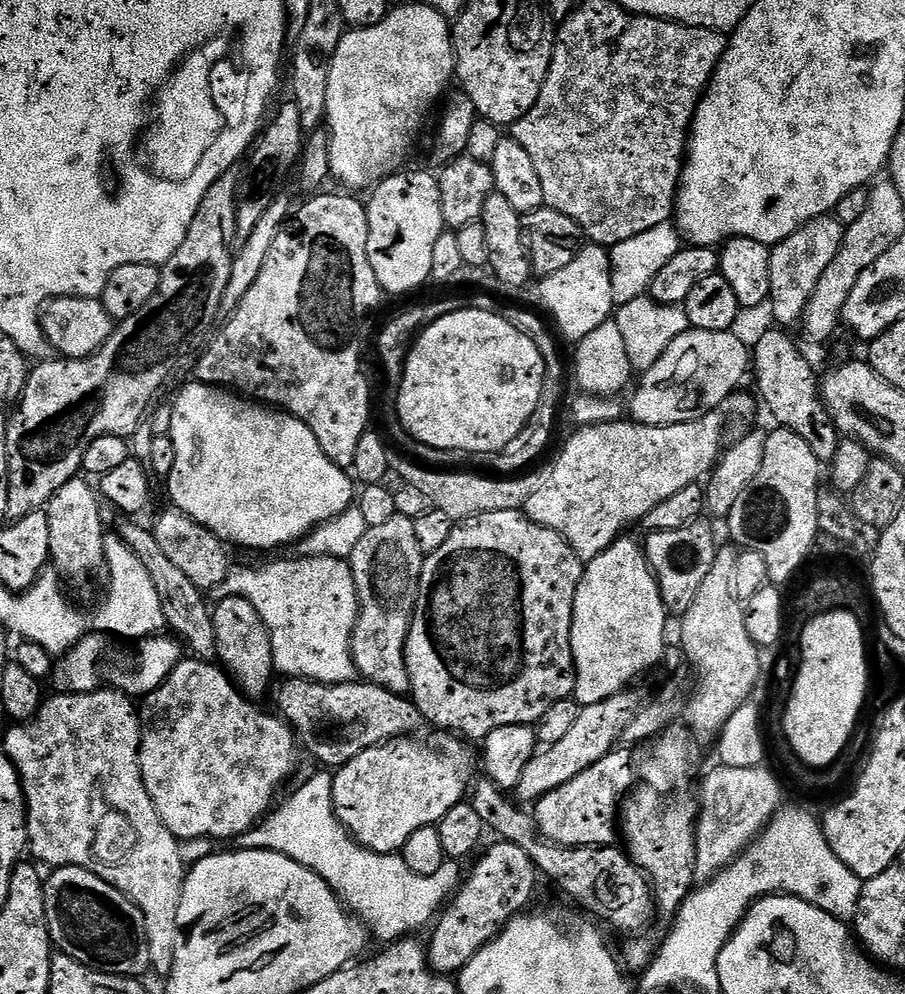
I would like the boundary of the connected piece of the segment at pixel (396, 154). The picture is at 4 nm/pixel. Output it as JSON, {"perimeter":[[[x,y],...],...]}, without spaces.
{"perimeter":[[[416,2],[416,4],[404,4],[401,8],[393,7],[391,11],[389,11],[388,16],[386,18],[382,18],[382,22],[378,22],[374,26],[370,26],[369,28],[354,28],[348,31],[345,31],[344,37],[342,38],[342,42],[338,42],[338,50],[334,50],[334,58],[330,62],[330,83],[326,85],[326,127],[328,130],[328,135],[330,136],[330,170],[332,171],[331,179],[333,181],[337,180],[340,184],[345,184],[345,189],[348,190],[356,190],[352,188],[365,188],[365,190],[371,189],[373,186],[380,183],[381,180],[384,179],[385,176],[393,175],[401,169],[405,167],[404,164],[408,160],[408,155],[412,152],[412,147],[416,144],[416,135],[419,134],[420,131],[424,128],[424,119],[428,116],[428,111],[431,110],[432,107],[435,106],[436,103],[440,100],[440,95],[443,94],[444,91],[448,88],[448,83],[453,83],[454,77],[456,74],[456,50],[452,47],[452,29],[450,27],[449,17],[443,16],[441,12],[438,10],[434,10],[430,6],[426,6],[422,2]]]}

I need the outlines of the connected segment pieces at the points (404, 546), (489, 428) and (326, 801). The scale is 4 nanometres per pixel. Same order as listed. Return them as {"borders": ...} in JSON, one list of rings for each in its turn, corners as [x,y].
{"borders":[[[[398,514],[383,526],[368,528],[366,534],[362,534],[362,539],[358,541],[358,546],[354,546],[352,555],[347,557],[347,562],[354,574],[354,586],[360,603],[360,613],[352,631],[352,660],[356,664],[357,673],[369,684],[377,684],[391,692],[407,693],[408,667],[404,661],[404,647],[412,629],[412,621],[418,615],[418,605],[422,600],[420,572],[422,576],[426,568],[418,538],[414,538],[413,517]]],[[[463,306],[456,312],[448,312],[442,317],[428,324],[415,337],[414,343],[408,350],[407,360],[404,363],[404,374],[398,385],[400,393],[396,396],[396,412],[401,426],[409,432],[418,442],[428,447],[441,448],[442,450],[475,452],[500,452],[507,444],[515,445],[521,439],[522,433],[529,427],[530,421],[537,410],[541,400],[545,399],[544,382],[546,383],[546,369],[542,353],[538,346],[522,329],[515,325],[499,311],[487,312],[486,310]]],[[[317,770],[305,785],[293,791],[293,796],[285,804],[277,803],[256,827],[236,837],[235,847],[246,852],[250,850],[277,852],[286,858],[294,858],[294,862],[314,870],[314,874],[322,877],[336,891],[348,911],[358,917],[360,923],[375,939],[377,936],[378,939],[384,940],[383,942],[395,942],[401,938],[411,937],[419,928],[427,929],[437,919],[438,913],[445,907],[449,897],[459,889],[462,883],[461,865],[457,861],[445,859],[442,870],[438,870],[438,874],[423,876],[414,874],[414,870],[406,866],[403,855],[372,852],[362,847],[336,816],[332,801],[332,777],[331,771]]]]}

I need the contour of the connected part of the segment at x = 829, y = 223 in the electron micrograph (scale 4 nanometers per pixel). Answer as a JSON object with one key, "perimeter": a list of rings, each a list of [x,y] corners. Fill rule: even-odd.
{"perimeter":[[[835,215],[820,216],[811,220],[809,224],[803,224],[790,238],[786,238],[781,244],[771,249],[770,258],[770,309],[772,316],[777,320],[777,325],[788,326],[803,317],[806,306],[814,294],[814,286],[826,274],[826,266],[834,262],[834,258],[840,253],[840,247],[844,241],[845,225],[836,219]]]}

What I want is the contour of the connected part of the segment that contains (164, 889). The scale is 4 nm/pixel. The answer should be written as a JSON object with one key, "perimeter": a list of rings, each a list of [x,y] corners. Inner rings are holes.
{"perimeter":[[[111,686],[99,688],[96,692],[77,692],[75,696],[65,696],[63,694],[52,694],[41,703],[38,714],[33,720],[16,722],[11,725],[12,729],[4,736],[2,750],[10,758],[10,762],[15,766],[16,773],[20,775],[20,785],[24,791],[24,807],[28,810],[28,848],[33,852],[35,859],[41,864],[47,864],[49,869],[55,870],[66,866],[78,866],[98,874],[110,886],[114,886],[130,902],[142,910],[146,918],[146,930],[150,938],[150,962],[151,971],[157,972],[160,978],[166,978],[172,973],[174,966],[174,950],[178,946],[180,931],[178,930],[178,902],[182,902],[182,890],[184,889],[184,877],[186,875],[186,863],[184,856],[180,853],[181,841],[177,840],[170,830],[158,818],[158,810],[154,810],[154,802],[150,794],[146,794],[146,786],[142,782],[142,770],[140,769],[140,739],[142,738],[142,712],[137,701],[129,696],[127,692]]]}

